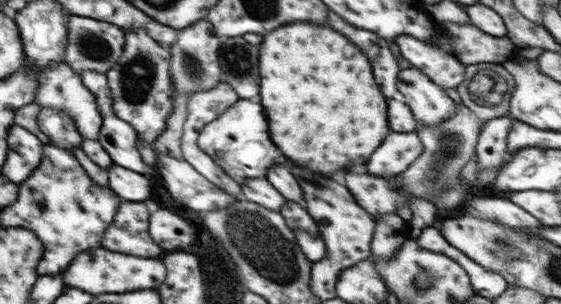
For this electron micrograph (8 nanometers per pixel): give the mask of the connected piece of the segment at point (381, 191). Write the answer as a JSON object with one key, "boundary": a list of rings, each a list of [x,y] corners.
{"boundary":[[[463,102],[456,103],[456,112],[449,120],[437,125],[419,125],[415,131],[422,143],[420,156],[413,160],[404,172],[384,178],[383,176],[345,175],[345,187],[353,194],[355,201],[375,220],[384,213],[396,213],[400,205],[410,205],[411,197],[428,201],[434,193],[442,193],[460,181],[459,173],[476,153],[476,143],[482,130],[479,116]]]}

